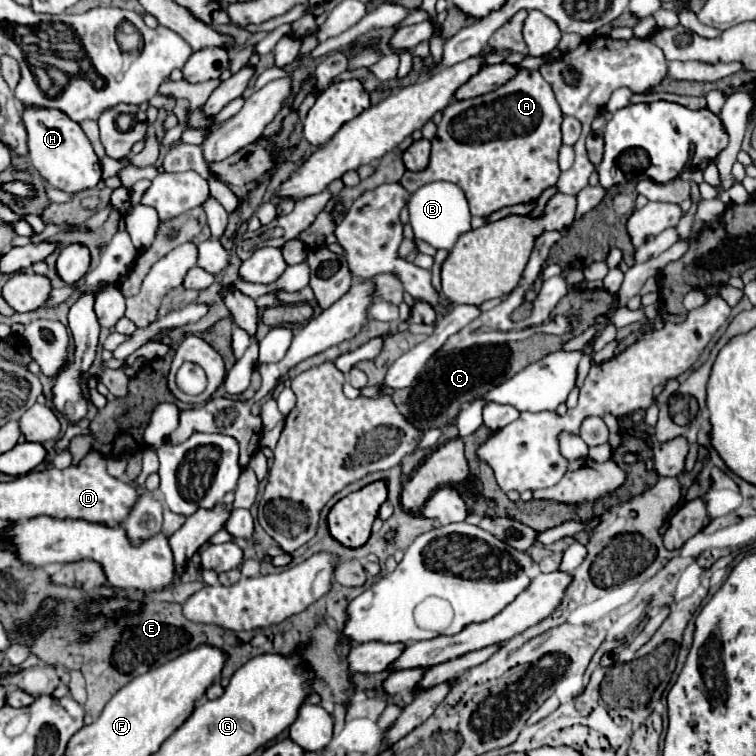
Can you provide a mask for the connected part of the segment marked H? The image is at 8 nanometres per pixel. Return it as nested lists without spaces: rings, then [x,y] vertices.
[[[23,108],[23,122],[29,134],[29,158],[35,170],[55,188],[75,194],[87,188],[95,188],[101,180],[101,162],[93,152],[91,142],[77,122],[65,116],[57,108]]]

